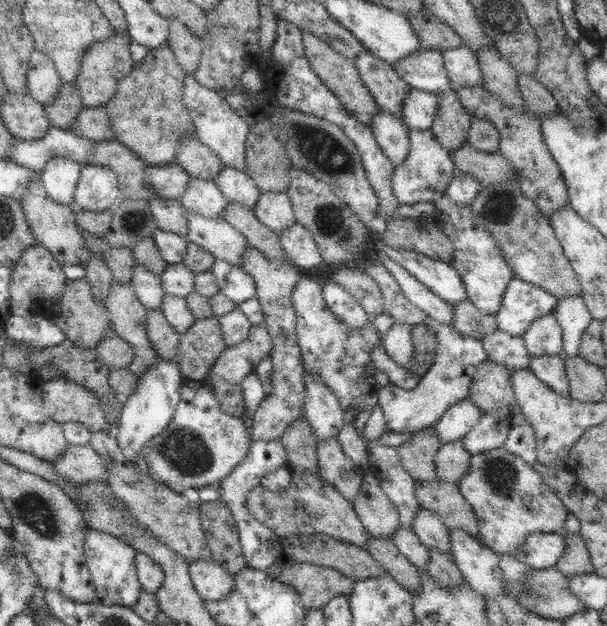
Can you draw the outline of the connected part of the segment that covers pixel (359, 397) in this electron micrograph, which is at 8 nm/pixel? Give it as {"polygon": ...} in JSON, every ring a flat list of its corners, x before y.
{"polygon":[[303,275,292,292,292,303,296,312,296,333,304,370,334,392,341,401,345,423,353,424,357,433,363,437,365,424,378,404,377,392,381,387,374,378,376,368,370,361,370,351,374,346,382,344,382,337,372,322,365,324,360,330,342,323,326,305,322,285,322,282]]}

